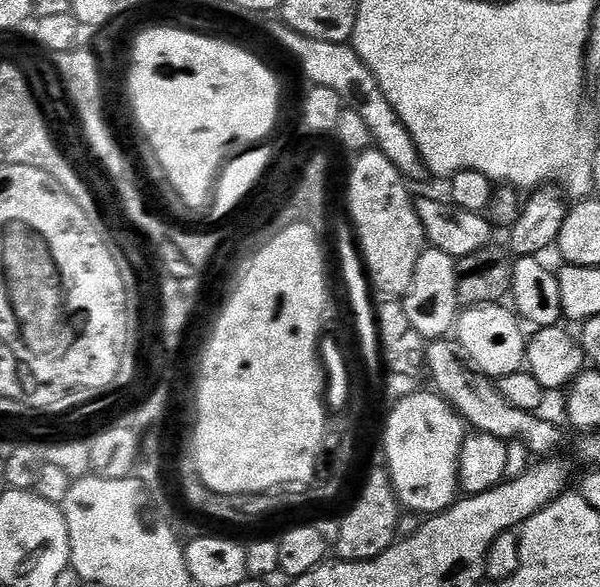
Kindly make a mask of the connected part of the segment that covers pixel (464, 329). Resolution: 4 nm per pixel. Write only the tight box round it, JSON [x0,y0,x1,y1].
[455,306,527,381]

